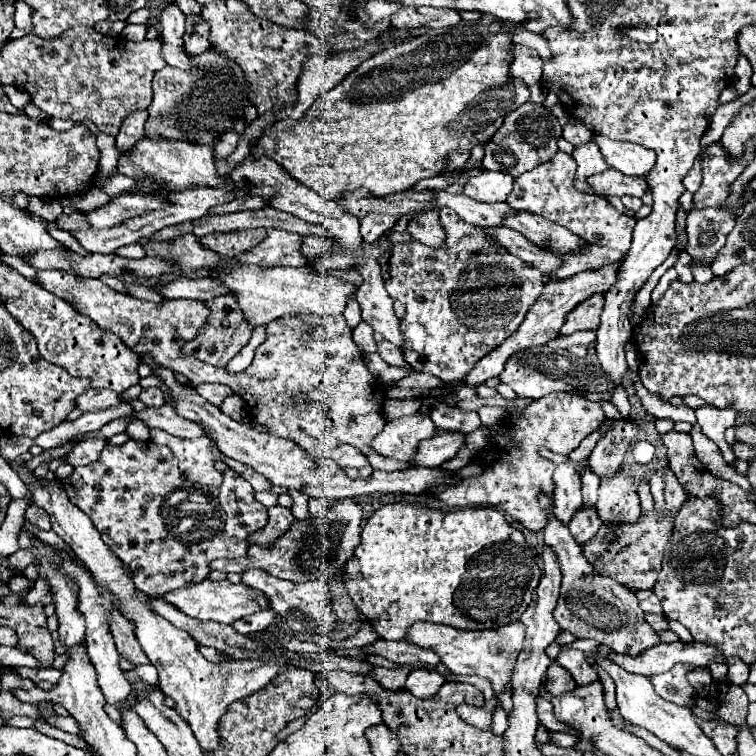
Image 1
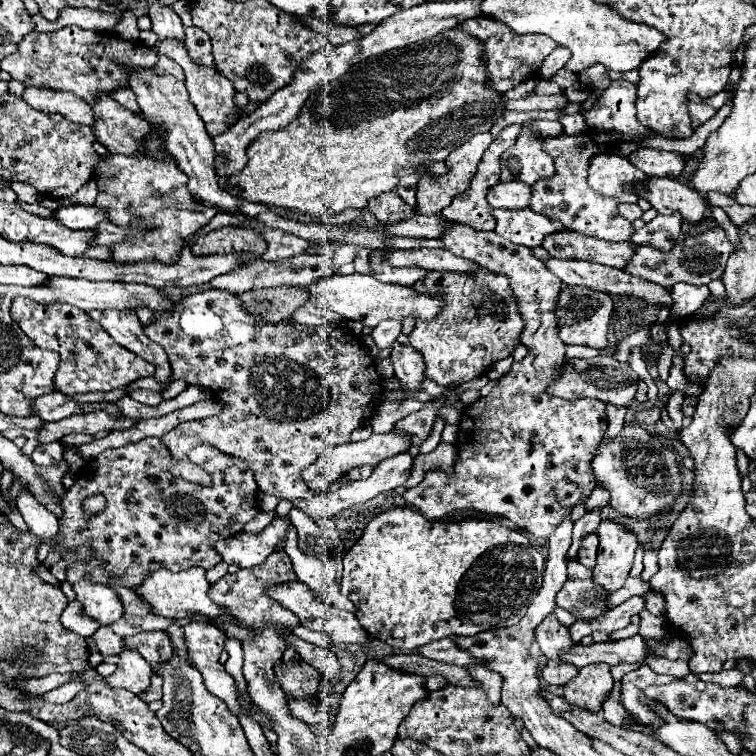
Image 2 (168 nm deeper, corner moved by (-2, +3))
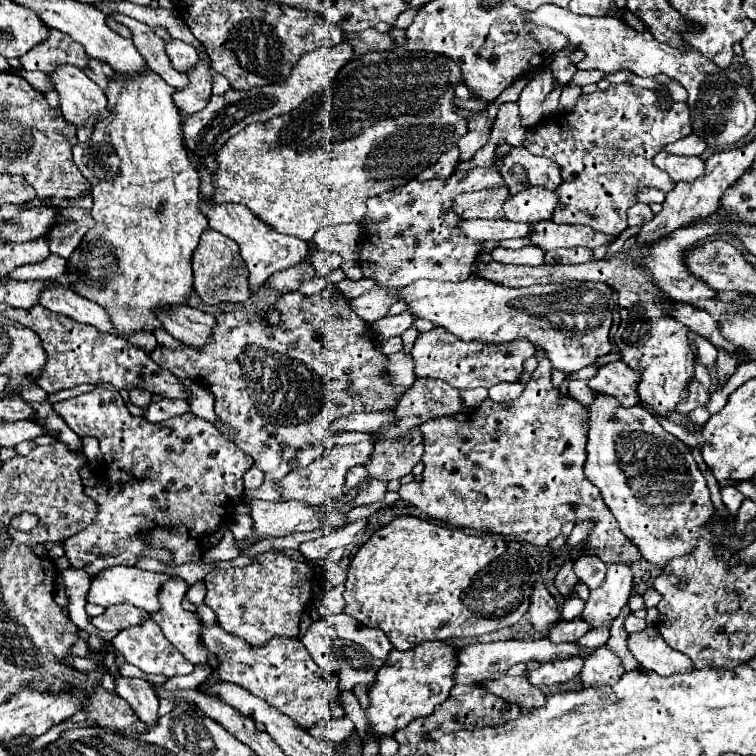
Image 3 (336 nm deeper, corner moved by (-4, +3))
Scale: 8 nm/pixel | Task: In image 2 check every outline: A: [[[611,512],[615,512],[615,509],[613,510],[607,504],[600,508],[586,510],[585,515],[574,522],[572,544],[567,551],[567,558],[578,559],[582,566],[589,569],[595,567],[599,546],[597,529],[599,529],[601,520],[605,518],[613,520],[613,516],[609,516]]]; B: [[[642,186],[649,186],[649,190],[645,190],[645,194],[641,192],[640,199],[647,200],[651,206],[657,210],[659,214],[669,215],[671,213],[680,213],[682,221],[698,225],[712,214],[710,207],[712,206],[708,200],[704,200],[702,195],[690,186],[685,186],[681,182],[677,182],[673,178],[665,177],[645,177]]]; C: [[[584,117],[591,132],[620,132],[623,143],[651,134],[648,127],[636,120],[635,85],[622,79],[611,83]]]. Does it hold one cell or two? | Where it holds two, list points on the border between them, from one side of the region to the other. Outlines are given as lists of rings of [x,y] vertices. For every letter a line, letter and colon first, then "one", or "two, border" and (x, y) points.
A: two, border (595, 533), (593, 531), (589, 532), (580, 540), (577, 550), (578, 558)
B: one
C: one

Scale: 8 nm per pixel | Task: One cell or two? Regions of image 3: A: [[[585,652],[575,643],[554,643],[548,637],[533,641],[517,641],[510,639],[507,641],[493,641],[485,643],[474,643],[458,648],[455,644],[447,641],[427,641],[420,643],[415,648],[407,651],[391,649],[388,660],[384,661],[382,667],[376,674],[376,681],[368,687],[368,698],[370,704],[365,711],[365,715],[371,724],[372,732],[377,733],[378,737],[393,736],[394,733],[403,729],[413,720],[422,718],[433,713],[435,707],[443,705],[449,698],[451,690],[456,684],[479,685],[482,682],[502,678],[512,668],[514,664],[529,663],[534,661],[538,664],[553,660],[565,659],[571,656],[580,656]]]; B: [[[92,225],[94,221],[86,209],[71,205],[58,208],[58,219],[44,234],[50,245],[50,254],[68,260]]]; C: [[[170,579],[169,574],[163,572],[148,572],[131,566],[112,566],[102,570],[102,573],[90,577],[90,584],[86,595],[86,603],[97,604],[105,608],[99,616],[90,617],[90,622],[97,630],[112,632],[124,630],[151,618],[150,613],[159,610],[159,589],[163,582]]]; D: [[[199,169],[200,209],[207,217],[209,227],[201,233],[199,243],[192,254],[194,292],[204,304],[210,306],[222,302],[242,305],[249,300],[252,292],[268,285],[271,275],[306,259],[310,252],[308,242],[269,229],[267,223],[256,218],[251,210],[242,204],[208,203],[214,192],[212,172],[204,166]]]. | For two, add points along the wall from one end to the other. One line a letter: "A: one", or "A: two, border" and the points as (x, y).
A: two, border (460, 648), (457, 651), (458, 664), (453, 675), (456, 683)
B: one
C: two, border (106, 609), (114, 604), (129, 604), (146, 610), (149, 613)
D: two, border (208, 229), (223, 233), (235, 242), (248, 271), (247, 282), (251, 292)

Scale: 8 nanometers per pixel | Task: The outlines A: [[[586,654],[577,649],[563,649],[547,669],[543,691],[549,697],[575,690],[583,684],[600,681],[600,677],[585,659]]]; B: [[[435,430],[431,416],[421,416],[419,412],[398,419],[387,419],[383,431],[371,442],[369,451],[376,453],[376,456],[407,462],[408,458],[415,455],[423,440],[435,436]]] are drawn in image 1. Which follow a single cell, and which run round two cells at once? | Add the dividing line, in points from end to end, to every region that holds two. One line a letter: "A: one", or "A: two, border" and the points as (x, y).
A: two, border (554, 662), (560, 664), (578, 685)
B: one

